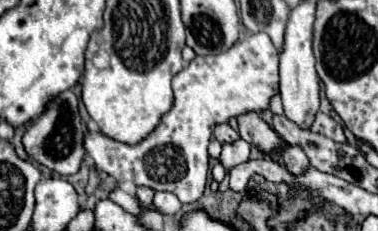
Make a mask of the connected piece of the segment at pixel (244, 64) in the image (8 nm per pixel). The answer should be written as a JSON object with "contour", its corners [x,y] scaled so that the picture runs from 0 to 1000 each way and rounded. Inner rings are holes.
{"contour":[[[701,139],[659,147],[653,165],[622,182],[601,225],[569,242],[516,242],[463,338],[458,338],[463,442],[447,494],[431,502],[426,537],[362,632],[336,632],[325,615],[294,606],[272,580],[235,580],[225,597],[225,649],[241,667],[262,745],[299,762],[310,788],[352,779],[362,805],[394,805],[405,823],[447,823],[484,883],[521,874],[537,848],[548,753],[553,753],[553,675],[548,632],[574,537],[601,537],[611,511],[627,511],[653,485],[701,485],[712,476],[717,424],[738,407],[738,216]]]}

